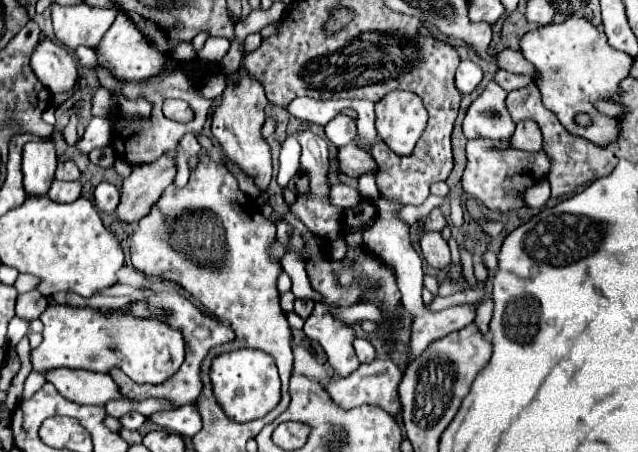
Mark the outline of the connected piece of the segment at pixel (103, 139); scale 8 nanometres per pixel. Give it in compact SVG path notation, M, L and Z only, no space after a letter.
M94 117L85 129L82 139L76 144L77 148L85 154L89 154L89 149L85 146L102 148L111 140L112 124L110 120Z

